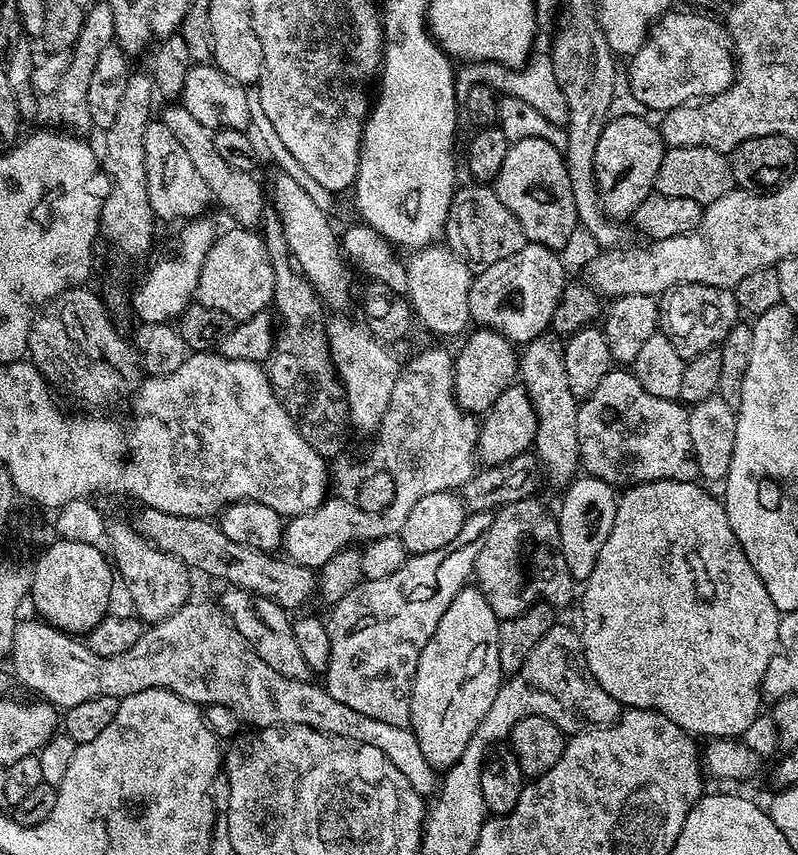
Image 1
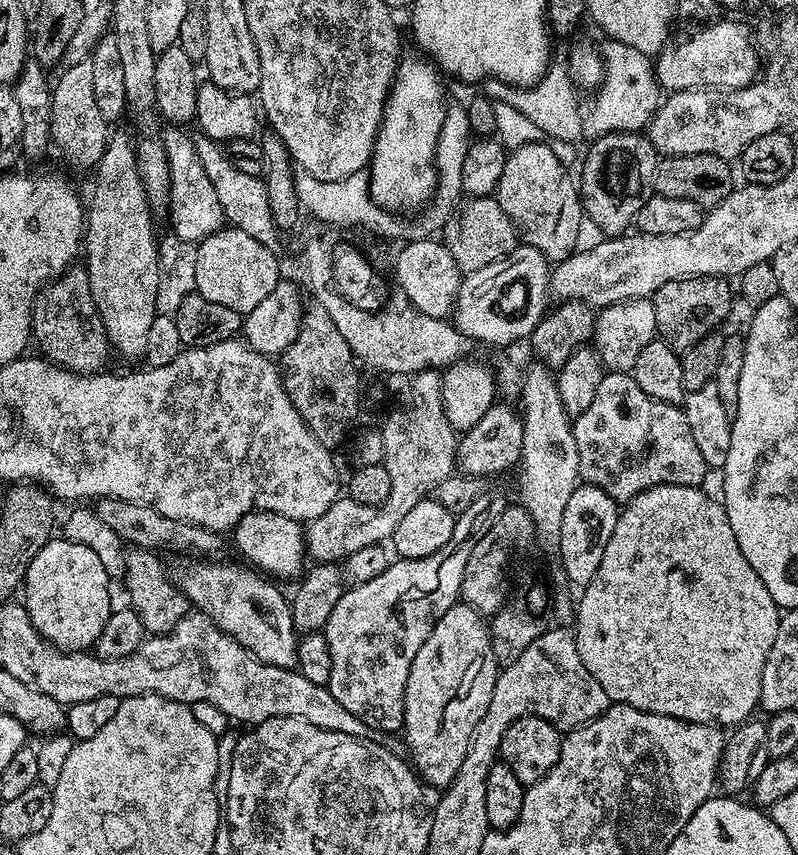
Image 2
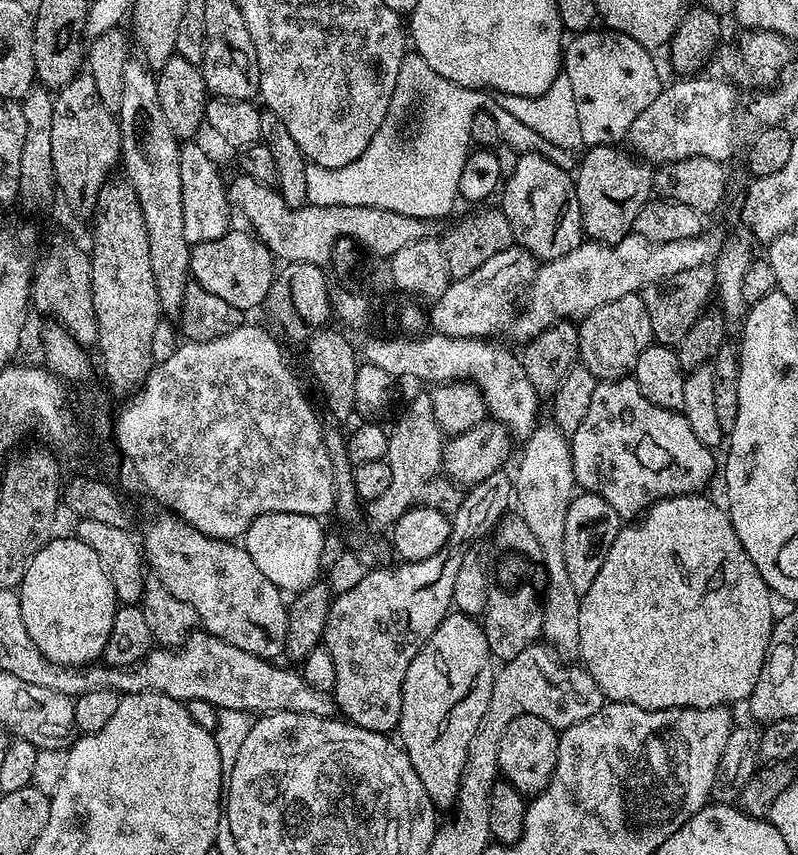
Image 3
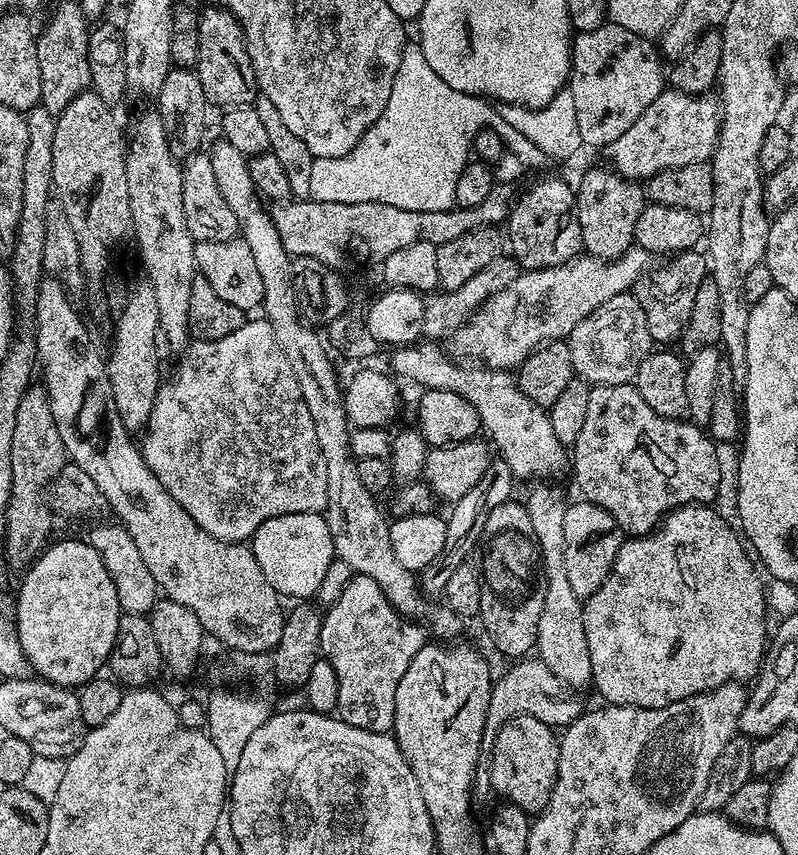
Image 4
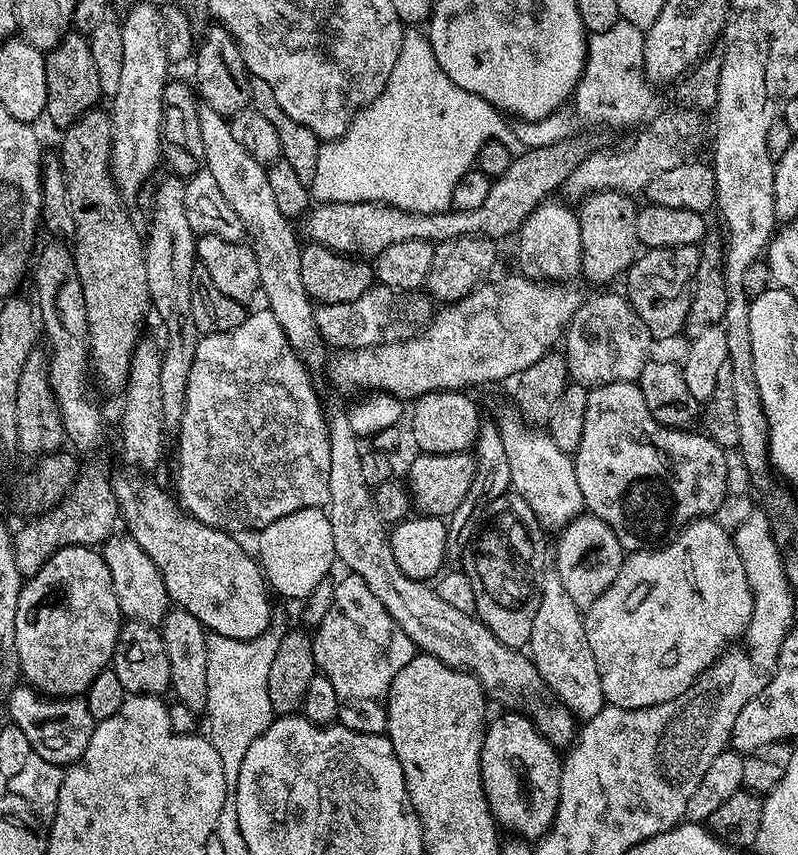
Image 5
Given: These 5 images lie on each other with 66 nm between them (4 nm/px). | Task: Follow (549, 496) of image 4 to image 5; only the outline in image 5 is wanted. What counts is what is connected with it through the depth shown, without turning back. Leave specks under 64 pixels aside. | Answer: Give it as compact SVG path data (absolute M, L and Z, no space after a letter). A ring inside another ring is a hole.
M554 570L545 571L542 598L538 602L538 614L534 614L534 626L530 630L527 651L532 664L538 670L541 681L557 696L559 703L581 721L594 718L606 707L602 694L602 678L598 678L598 662L594 662L594 653L590 650L590 642L586 642L586 630L582 609L576 605L574 598L566 594L566 586L562 586L562 578Z

